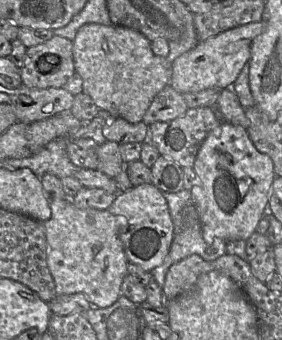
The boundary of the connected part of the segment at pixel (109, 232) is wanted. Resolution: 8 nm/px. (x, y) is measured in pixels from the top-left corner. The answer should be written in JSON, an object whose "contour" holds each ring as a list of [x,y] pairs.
{"contour":[[[50,200],[51,218],[43,222],[47,265],[56,294],[83,294],[90,303],[106,308],[122,295],[121,286],[129,262],[119,238],[120,220],[108,209],[79,209],[72,200]]]}

